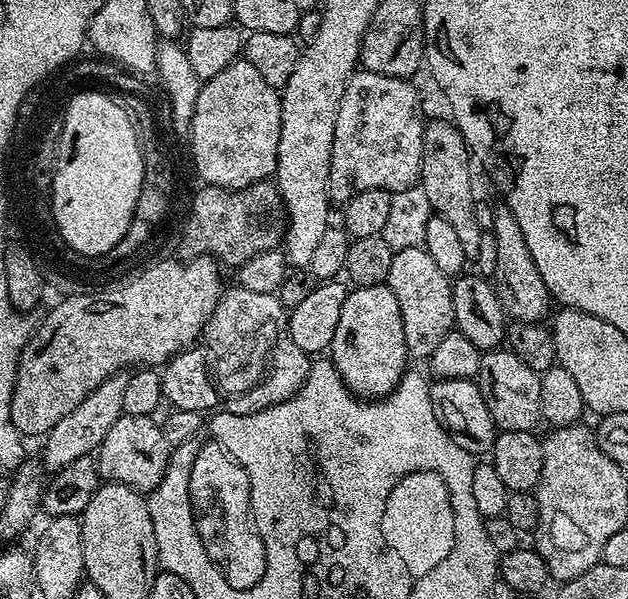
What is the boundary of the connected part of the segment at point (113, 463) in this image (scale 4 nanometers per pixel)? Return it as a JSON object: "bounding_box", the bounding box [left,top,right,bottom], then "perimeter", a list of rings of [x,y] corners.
{"bounding_box":[96,415,172,495],"perimeter":[[[123,415],[112,423],[108,435],[96,450],[98,462],[98,476],[103,482],[114,482],[137,489],[146,495],[153,491],[167,475],[170,465],[172,446],[168,440],[168,433],[154,422],[153,416],[127,417]]]}

